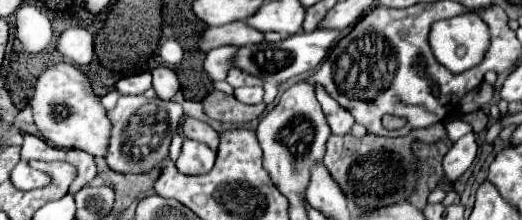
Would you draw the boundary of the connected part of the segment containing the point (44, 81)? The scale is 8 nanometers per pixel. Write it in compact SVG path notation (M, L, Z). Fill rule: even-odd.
M69 63L49 65L35 81L33 97L29 99L39 135L63 149L81 149L93 157L107 157L107 141L111 137L111 121L101 99L93 93L89 77Z

